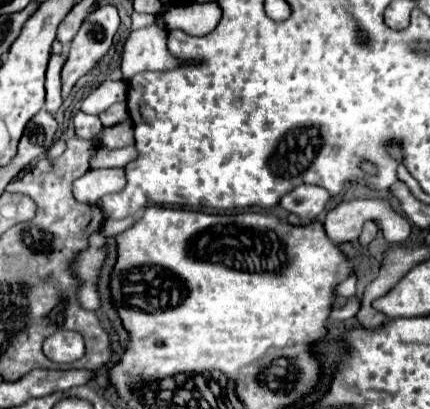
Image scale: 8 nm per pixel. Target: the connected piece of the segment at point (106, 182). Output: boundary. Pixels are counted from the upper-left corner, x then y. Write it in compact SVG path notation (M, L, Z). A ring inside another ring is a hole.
M92 169L74 181L74 197L80 203L94 205L108 193L120 191L126 185L124 169Z

